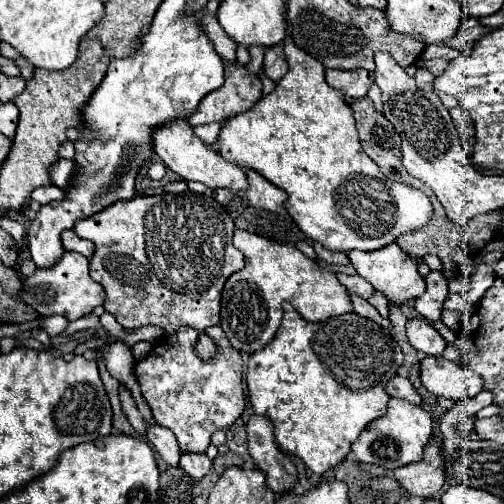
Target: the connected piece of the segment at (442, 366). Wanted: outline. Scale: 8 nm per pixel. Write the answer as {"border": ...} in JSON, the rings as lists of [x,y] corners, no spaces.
{"border":[[[426,356],[420,362],[420,380],[434,396],[444,396],[454,402],[472,398],[484,388],[480,376],[442,356]]]}

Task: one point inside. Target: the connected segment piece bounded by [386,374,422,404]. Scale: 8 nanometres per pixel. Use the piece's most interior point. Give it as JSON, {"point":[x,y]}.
{"point":[399,387]}

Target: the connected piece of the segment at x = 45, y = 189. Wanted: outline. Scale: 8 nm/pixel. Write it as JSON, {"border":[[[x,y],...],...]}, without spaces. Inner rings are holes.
{"border":[[[42,186],[42,188],[36,188],[32,194],[30,194],[30,200],[38,202],[38,204],[50,204],[54,200],[62,200],[64,198],[64,190],[58,188],[58,186]]]}

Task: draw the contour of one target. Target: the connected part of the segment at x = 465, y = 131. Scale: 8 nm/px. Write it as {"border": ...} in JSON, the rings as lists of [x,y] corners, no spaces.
{"border":[[[460,106],[450,108],[450,116],[452,116],[452,120],[454,120],[454,124],[460,132],[460,138],[462,140],[472,140],[474,138],[474,124],[472,124],[470,116]]]}

